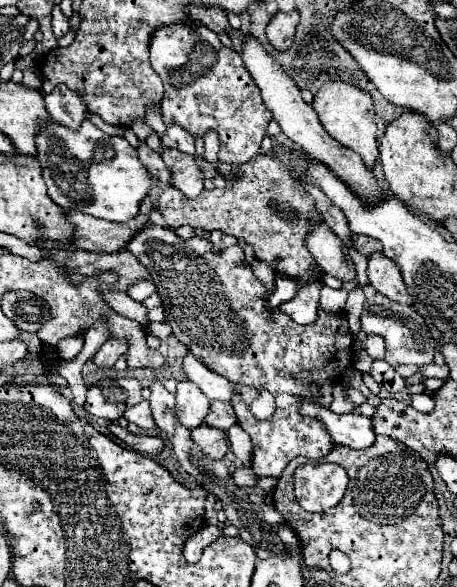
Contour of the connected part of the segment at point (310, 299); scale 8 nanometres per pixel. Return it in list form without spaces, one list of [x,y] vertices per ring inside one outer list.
[[[313,281],[309,285],[301,285],[295,299],[281,305],[281,311],[285,311],[293,321],[301,325],[309,325],[317,319],[317,307],[319,307],[319,291],[323,287],[323,281]]]

